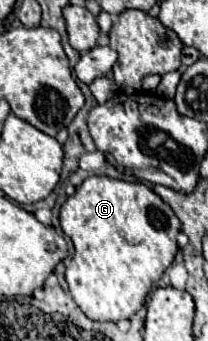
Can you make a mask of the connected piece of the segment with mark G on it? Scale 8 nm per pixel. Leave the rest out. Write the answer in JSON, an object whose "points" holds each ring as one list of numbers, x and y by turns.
{"points":[[89,176,73,196,65,200,61,206,61,228,73,240,75,256,67,266,65,280,69,284,69,292,79,308,91,320,111,320,117,322,121,318,131,318,147,298,153,282,157,282,165,268,173,262,179,246,177,246,177,232,181,224,171,212,171,206,163,202,149,186,143,182,127,182,115,180,109,176]]}

